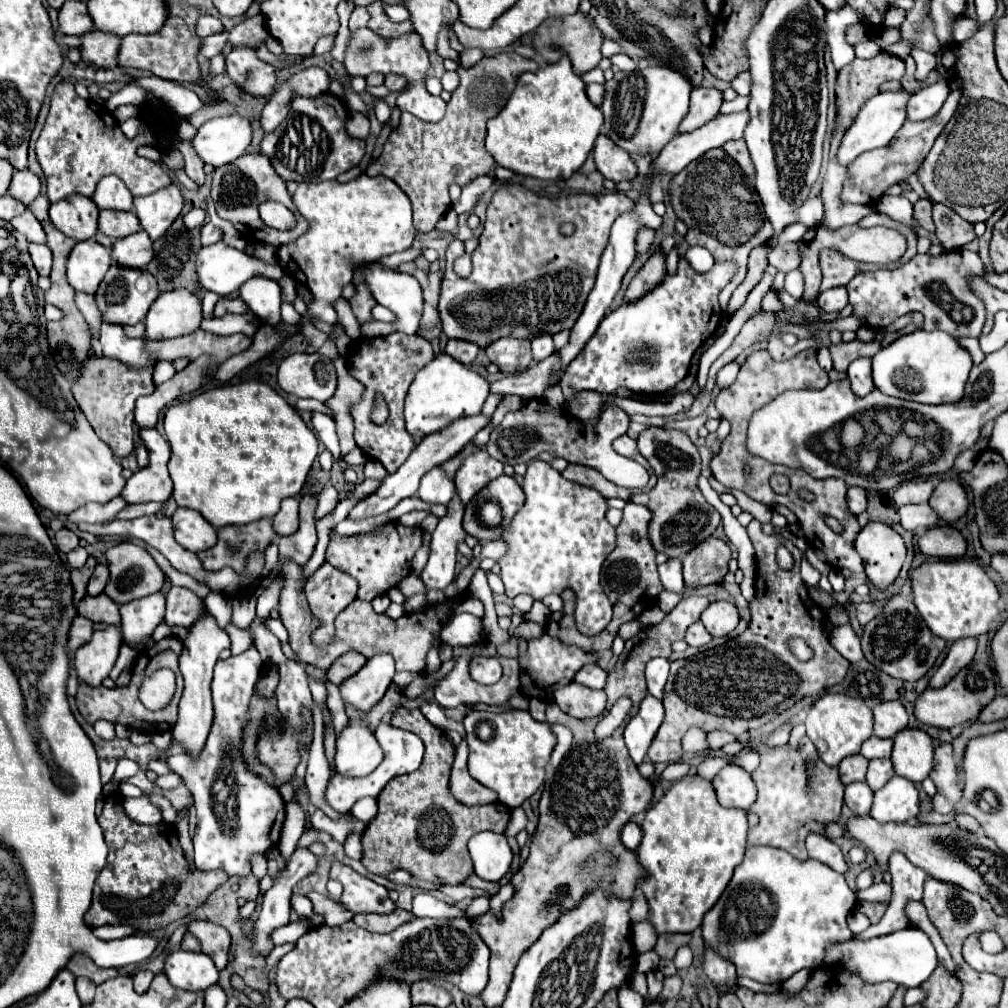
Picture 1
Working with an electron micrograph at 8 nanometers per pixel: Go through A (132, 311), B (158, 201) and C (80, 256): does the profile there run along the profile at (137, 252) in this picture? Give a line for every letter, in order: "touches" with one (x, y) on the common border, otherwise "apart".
A: touches (127, 266)
B: touches (147, 233)
C: touches (110, 255)

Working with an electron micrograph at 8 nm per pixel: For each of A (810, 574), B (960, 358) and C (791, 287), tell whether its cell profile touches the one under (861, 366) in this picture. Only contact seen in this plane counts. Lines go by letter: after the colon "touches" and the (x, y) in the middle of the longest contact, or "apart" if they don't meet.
A: apart
B: touches (871, 373)
C: apart

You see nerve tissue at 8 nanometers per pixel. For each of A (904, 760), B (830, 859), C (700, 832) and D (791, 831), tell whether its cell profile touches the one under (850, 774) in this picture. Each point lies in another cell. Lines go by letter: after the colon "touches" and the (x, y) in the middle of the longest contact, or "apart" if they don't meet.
A: apart
B: apart
C: apart
D: touches (839, 777)

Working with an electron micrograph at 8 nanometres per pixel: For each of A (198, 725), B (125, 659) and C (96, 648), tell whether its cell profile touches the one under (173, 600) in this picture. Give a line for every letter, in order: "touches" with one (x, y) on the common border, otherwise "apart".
A: touches (197, 618)
B: apart
C: apart

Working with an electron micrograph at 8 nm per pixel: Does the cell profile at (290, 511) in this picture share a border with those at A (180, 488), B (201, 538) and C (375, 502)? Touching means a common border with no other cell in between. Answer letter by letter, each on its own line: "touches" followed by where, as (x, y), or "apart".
A: touches (281, 502)
B: apart
C: apart

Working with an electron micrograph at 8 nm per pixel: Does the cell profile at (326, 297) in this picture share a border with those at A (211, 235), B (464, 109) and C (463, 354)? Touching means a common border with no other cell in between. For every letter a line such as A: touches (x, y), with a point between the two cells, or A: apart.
A: apart
B: touches (402, 190)
C: apart

